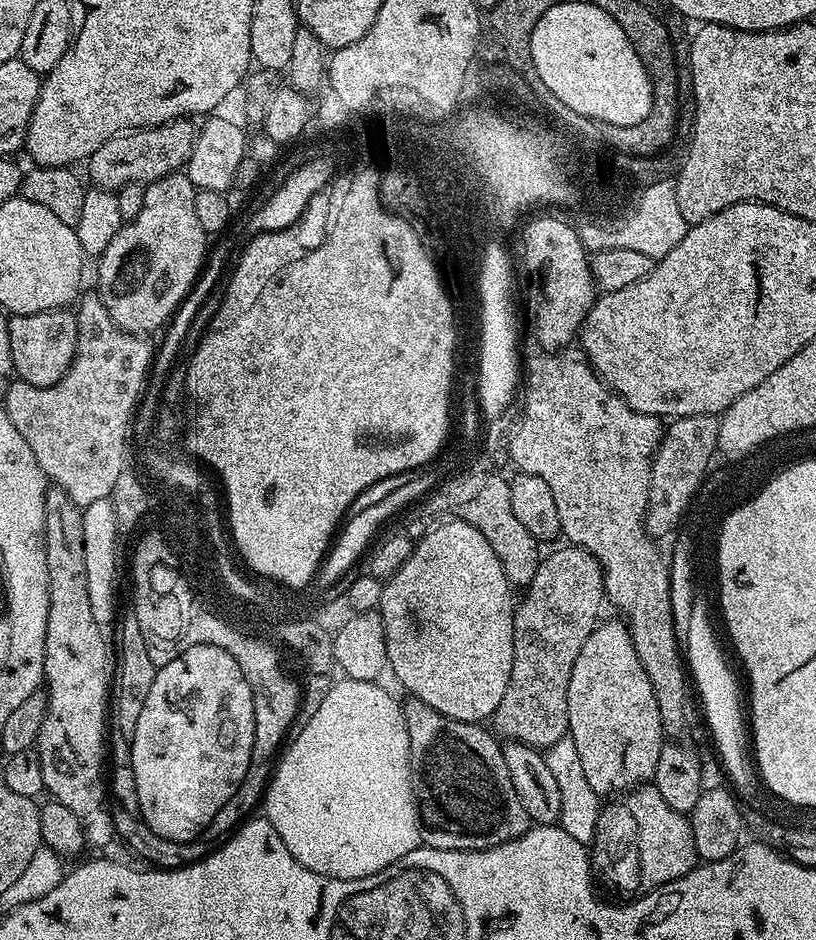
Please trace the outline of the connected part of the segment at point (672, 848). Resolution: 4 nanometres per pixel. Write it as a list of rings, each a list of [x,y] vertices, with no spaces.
[[[637,786],[627,794],[613,799],[612,805],[605,807],[600,813],[598,843],[610,854],[614,877],[624,888],[644,888],[652,892],[675,880],[681,880],[691,868],[696,867],[698,857],[694,846],[691,819],[678,810],[670,810],[662,794],[654,786]]]

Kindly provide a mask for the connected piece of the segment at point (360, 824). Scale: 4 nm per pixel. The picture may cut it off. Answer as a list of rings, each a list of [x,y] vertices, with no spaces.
[[[337,679],[326,698],[323,699],[322,706],[315,712],[314,718],[306,722],[291,737],[287,747],[283,749],[282,755],[279,757],[279,760],[281,759],[280,765],[277,768],[275,766],[271,773],[267,791],[263,795],[263,815],[272,823],[274,830],[278,830],[278,838],[282,838],[282,842],[286,842],[286,850],[290,850],[293,858],[314,874],[322,874],[330,878],[342,878],[343,880],[366,878],[370,874],[378,874],[386,866],[398,862],[398,858],[402,858],[421,847],[422,821],[418,811],[418,801],[412,787],[412,767],[408,765],[410,742],[408,741],[408,727],[404,721],[404,710],[401,701],[399,699],[396,701],[386,689],[379,688],[380,686],[379,683],[370,680]]]

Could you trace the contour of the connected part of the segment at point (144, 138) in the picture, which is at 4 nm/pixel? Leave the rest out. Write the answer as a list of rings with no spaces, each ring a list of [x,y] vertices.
[[[188,118],[171,120],[165,124],[155,124],[152,128],[138,128],[121,132],[120,135],[102,142],[98,150],[86,161],[87,179],[95,187],[117,190],[126,183],[139,183],[145,186],[152,181],[181,171],[187,165],[188,155],[196,141],[197,129]]]

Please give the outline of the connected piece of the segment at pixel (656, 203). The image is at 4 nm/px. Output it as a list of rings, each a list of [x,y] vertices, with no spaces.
[[[656,182],[653,183],[647,195],[643,196],[642,202],[638,203],[634,215],[628,215],[619,223],[609,223],[606,227],[608,229],[599,228],[596,224],[588,224],[585,228],[581,227],[579,233],[580,239],[584,241],[585,245],[591,246],[593,249],[625,248],[626,250],[634,250],[636,248],[641,254],[646,254],[655,262],[662,259],[666,254],[670,254],[670,250],[674,250],[674,246],[678,246],[678,242],[682,242],[682,238],[688,232],[689,227],[686,218],[682,218],[682,210],[678,210],[675,183],[660,184],[660,182]]]

